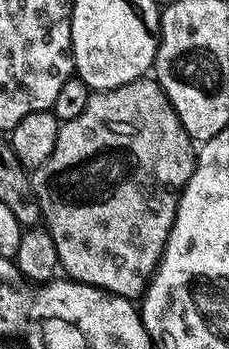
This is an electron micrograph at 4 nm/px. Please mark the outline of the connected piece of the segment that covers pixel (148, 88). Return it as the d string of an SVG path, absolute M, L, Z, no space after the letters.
M144 76L138 78L136 82L121 84L112 90L94 91L89 96L89 104L85 104L85 112L60 125L57 144L53 147L49 160L45 160L45 164L37 167L31 174L31 186L35 189L35 198L39 201L42 221L53 236L53 244L57 244L57 256L62 273L72 282L84 282L97 287L98 290L107 290L122 298L142 299L147 292L147 286L155 276L156 268L163 260L163 249L167 247L169 232L173 228L175 213L179 207L179 195L193 176L196 157L196 143L192 142L191 137L185 132L173 104L154 77Z

